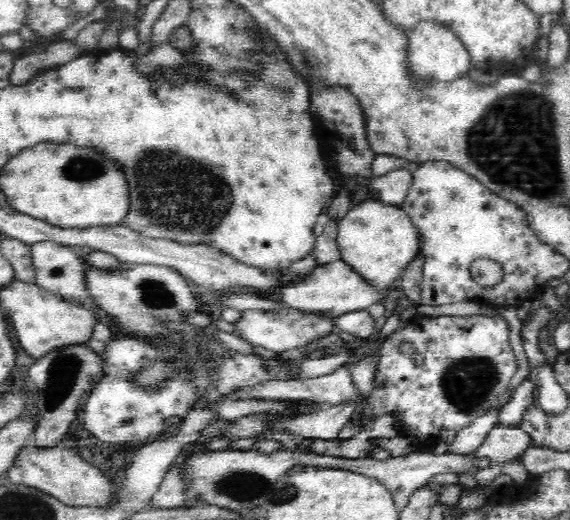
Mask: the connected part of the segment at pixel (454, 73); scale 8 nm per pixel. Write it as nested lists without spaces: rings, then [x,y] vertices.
[[[436,19],[421,20],[408,32],[408,62],[417,79],[456,80],[472,68],[467,47],[447,24]]]

